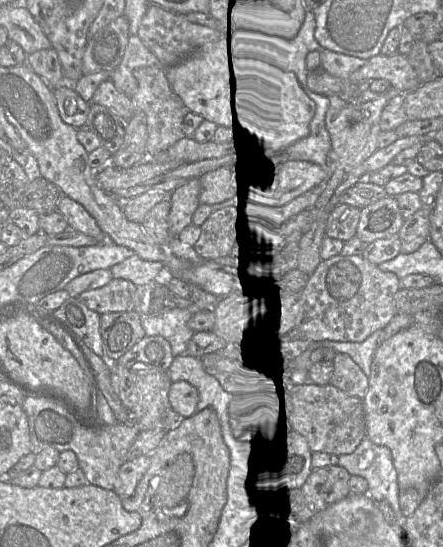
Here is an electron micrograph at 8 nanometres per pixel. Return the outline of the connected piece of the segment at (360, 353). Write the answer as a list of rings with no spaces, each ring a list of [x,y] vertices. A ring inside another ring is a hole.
[[[377,330],[362,342],[338,342],[325,340],[314,342],[317,347],[327,347],[335,350],[337,353],[348,355],[368,377],[371,371],[371,363],[376,349],[379,346],[379,338],[382,336],[382,330]]]

